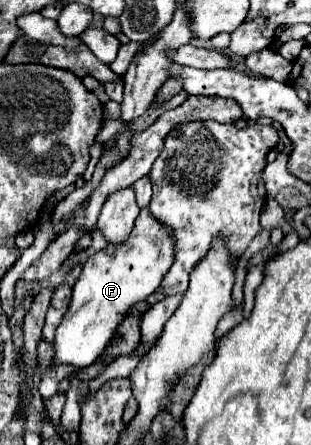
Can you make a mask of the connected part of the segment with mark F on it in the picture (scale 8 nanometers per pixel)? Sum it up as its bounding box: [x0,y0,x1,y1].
[51,209,173,369]

